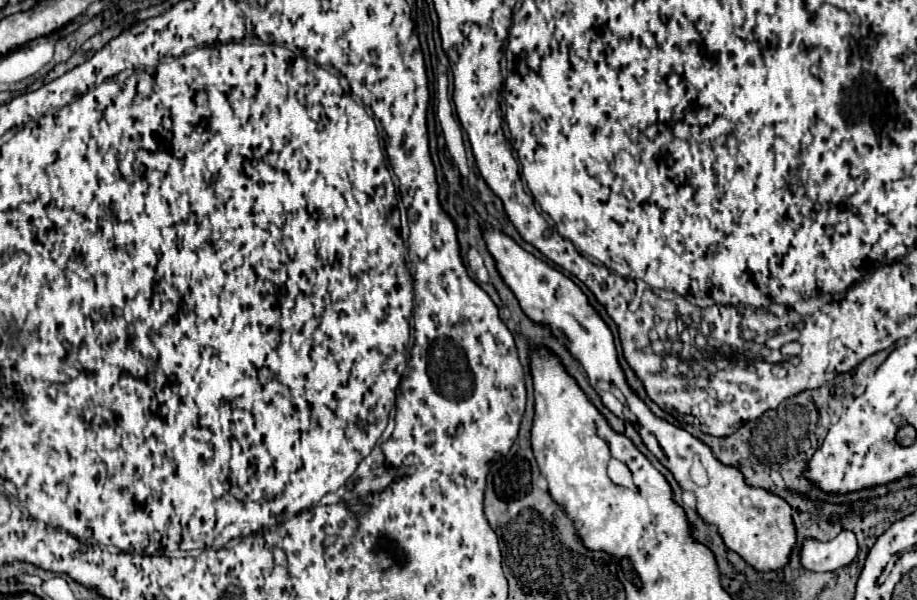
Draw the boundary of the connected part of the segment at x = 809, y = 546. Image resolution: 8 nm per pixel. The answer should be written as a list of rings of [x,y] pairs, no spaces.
[[[843,530],[831,542],[805,540],[801,548],[801,564],[813,572],[833,572],[849,566],[857,558],[857,538],[853,532]]]

